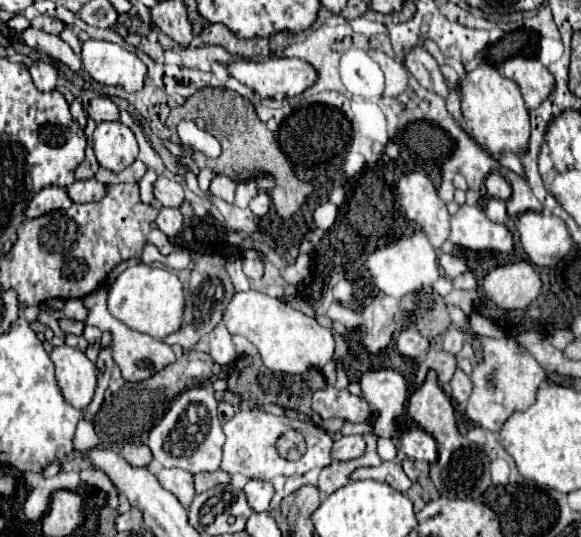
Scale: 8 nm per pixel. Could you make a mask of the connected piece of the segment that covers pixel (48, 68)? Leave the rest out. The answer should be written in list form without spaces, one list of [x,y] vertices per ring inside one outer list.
[[[33,63],[29,67],[31,71],[31,77],[33,77],[33,83],[39,91],[53,91],[55,89],[55,83],[57,83],[57,69],[49,63]]]

